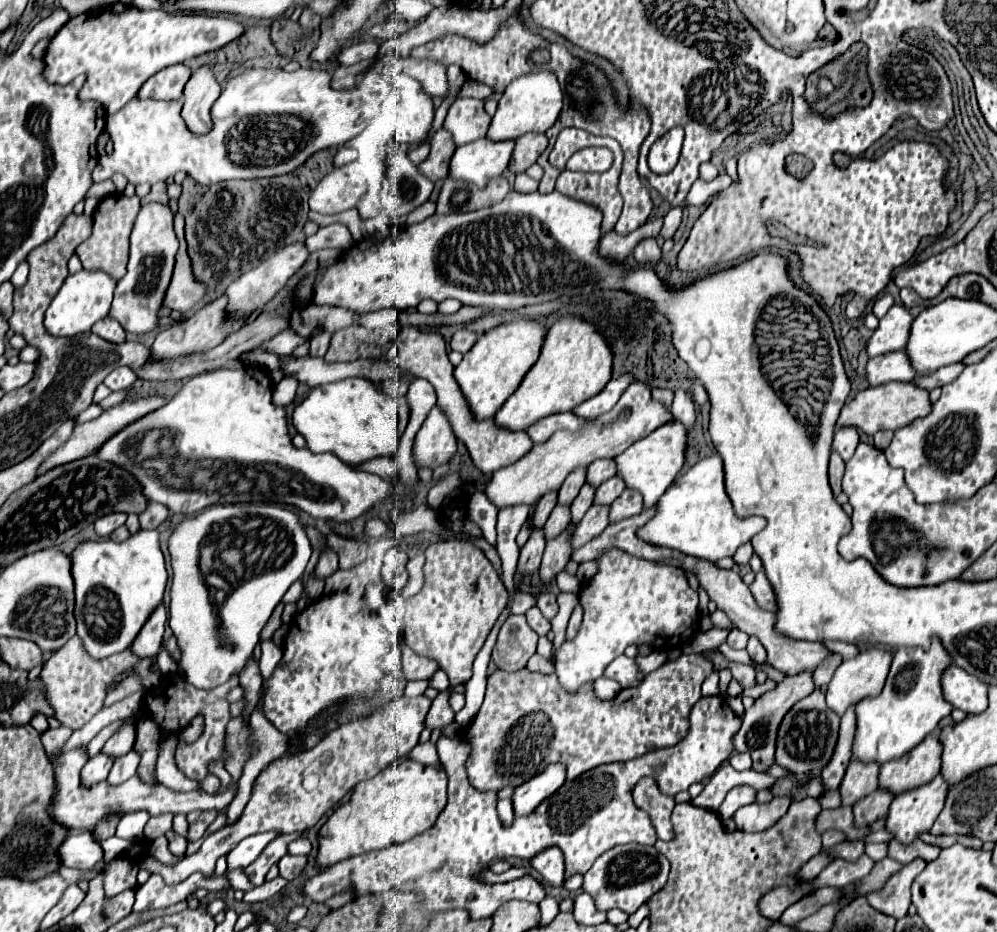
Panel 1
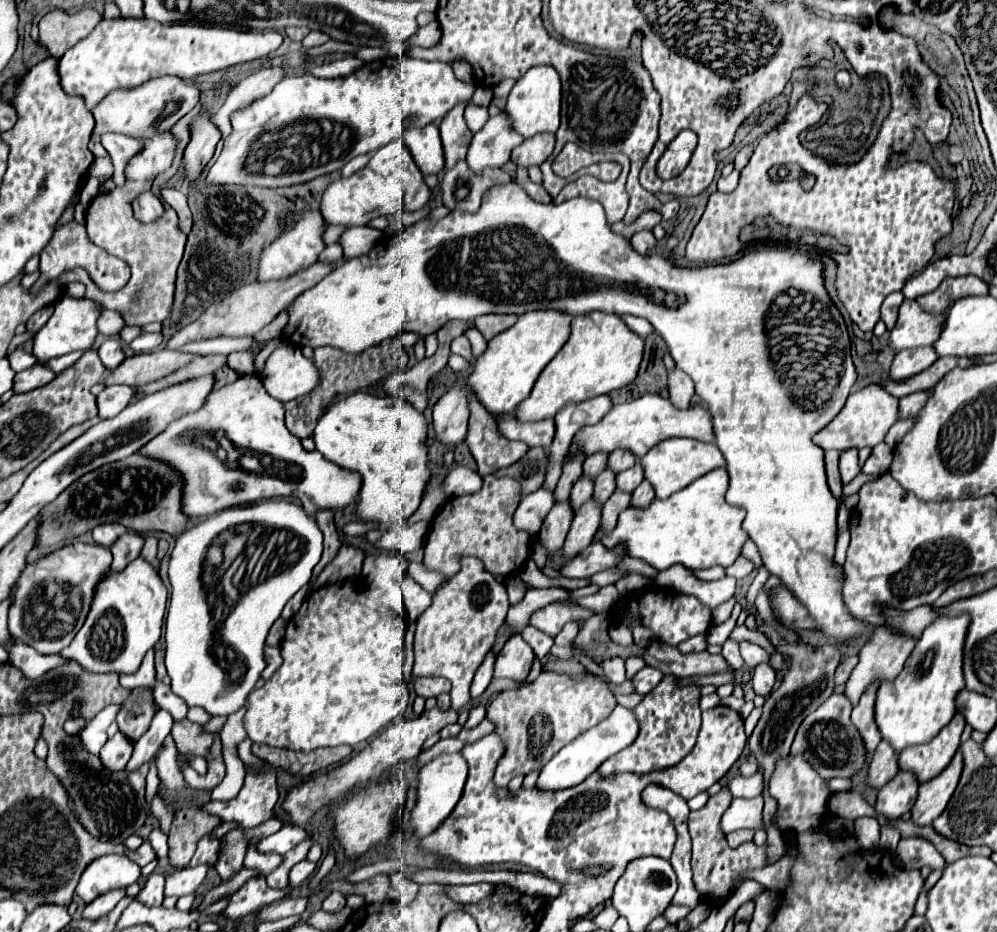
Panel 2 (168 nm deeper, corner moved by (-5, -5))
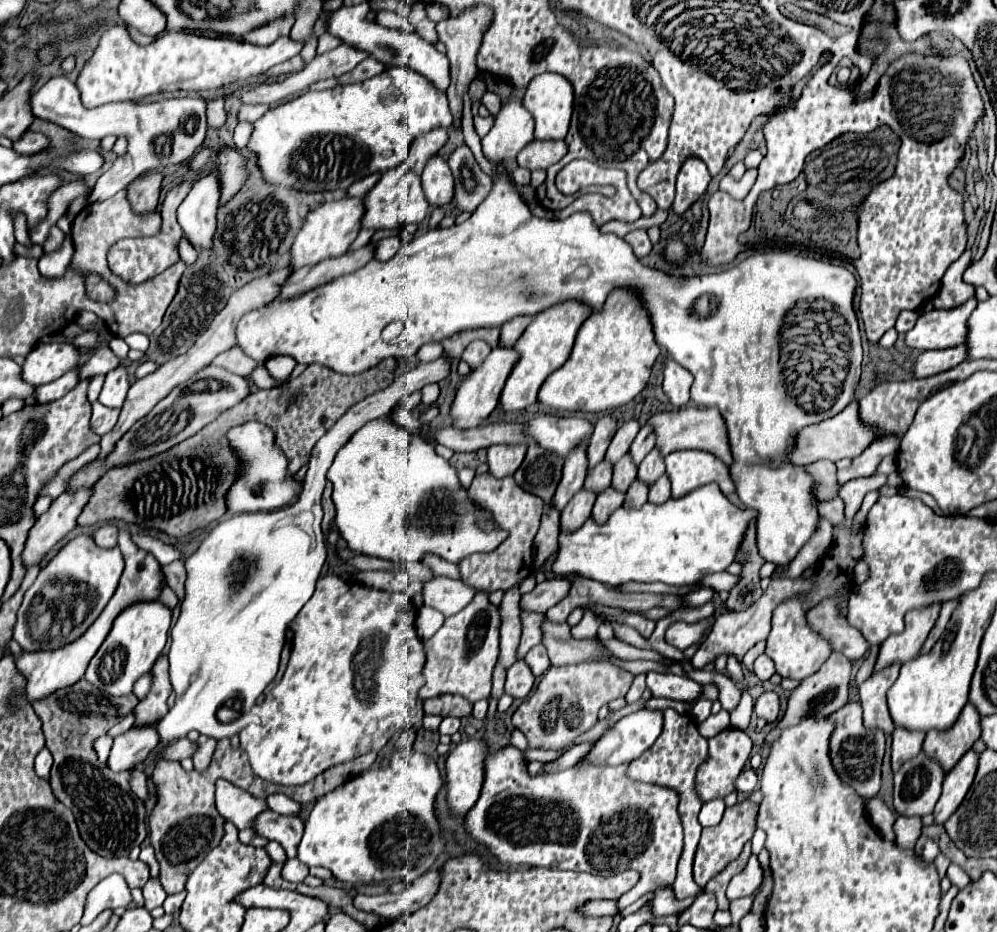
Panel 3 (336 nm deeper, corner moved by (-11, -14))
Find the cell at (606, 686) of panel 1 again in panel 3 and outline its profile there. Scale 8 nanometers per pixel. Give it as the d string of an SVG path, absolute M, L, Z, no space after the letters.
M643 708L635 714L621 718L617 726L595 744L585 760L593 760L605 766L619 766L623 762L631 762L639 758L649 746L653 746L661 730L663 710Z

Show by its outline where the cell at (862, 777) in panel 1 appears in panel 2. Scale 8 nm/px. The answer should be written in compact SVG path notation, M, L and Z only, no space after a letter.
M881 741L873 753L871 763L867 765L865 783L871 789L881 789L885 783L889 783L897 775L897 771L899 767L897 767L895 751L891 749L891 745L887 745L887 741Z

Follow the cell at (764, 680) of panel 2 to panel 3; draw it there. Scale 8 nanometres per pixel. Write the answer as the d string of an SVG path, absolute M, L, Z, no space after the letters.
M765 692L757 704L755 704L755 712L759 718L763 718L765 722L773 724L779 718L779 698L775 692Z

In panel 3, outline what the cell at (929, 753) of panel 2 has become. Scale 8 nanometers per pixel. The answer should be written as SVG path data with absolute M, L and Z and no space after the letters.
M967 702L965 710L949 730L929 730L923 742L923 752L935 758L947 772L957 764L957 760L979 740L981 736L981 714L975 706Z

